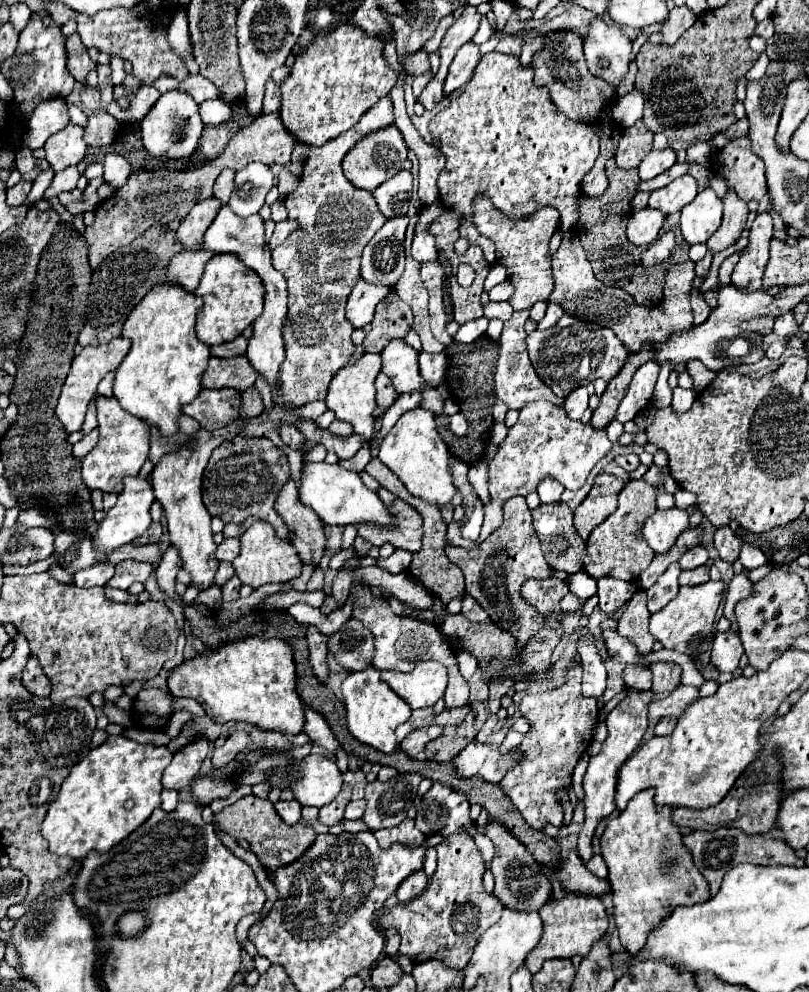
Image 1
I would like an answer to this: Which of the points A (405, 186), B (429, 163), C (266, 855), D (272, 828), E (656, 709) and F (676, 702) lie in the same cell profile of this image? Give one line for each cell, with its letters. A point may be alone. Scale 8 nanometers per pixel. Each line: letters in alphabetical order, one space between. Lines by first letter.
A
B
C D
E F

